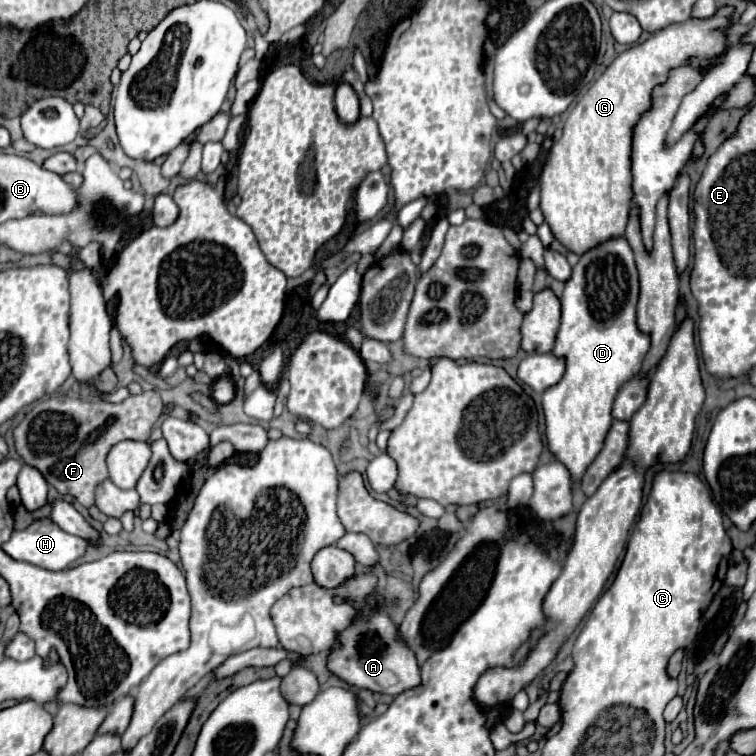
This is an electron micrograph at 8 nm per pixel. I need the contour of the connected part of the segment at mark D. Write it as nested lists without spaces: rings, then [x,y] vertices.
[[[625,238],[609,240],[579,256],[571,278],[565,282],[565,290],[561,296],[561,328],[553,354],[563,356],[563,360],[567,360],[567,368],[563,380],[543,392],[541,404],[545,414],[547,448],[555,456],[555,460],[559,460],[571,472],[571,482],[575,486],[579,482],[579,476],[583,476],[583,472],[587,470],[587,464],[591,464],[591,460],[595,460],[595,456],[599,454],[599,448],[603,448],[603,440],[613,422],[611,408],[619,388],[627,384],[627,380],[639,376],[643,358],[649,350],[649,336],[639,332],[635,324],[637,296],[639,280],[635,258]]]

